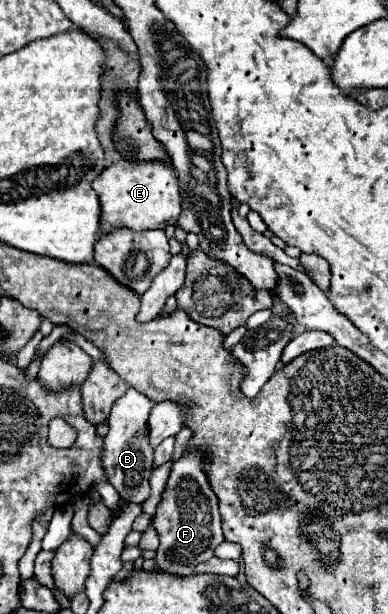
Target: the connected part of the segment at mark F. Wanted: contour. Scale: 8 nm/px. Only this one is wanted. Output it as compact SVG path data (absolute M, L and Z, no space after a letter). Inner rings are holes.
M191 449L189 453L185 451L181 459L177 459L171 467L169 481L161 493L161 501L153 517L153 527L161 537L161 545L157 549L157 571L191 575L195 565L211 559L217 545L225 541L221 531L219 499L211 489L205 465L207 453L201 453L201 449L199 453L197 449Z

